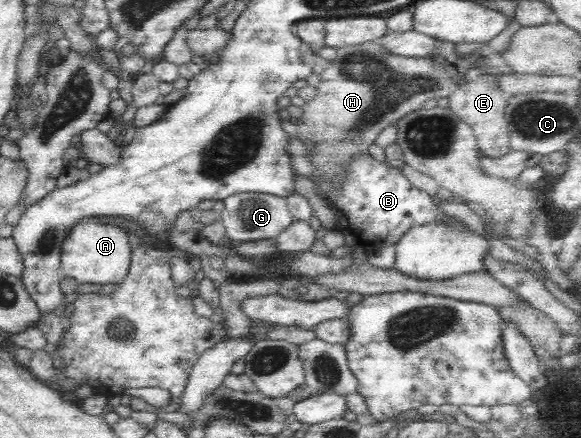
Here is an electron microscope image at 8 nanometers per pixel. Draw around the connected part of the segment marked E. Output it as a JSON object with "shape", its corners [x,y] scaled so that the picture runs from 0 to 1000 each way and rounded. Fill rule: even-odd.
{"shape":[[[850,167],[828,169],[816,183],[800,183],[771,221],[769,244],[811,290],[830,358],[859,358],[880,342],[878,299],[867,251],[873,244],[874,224],[876,219],[855,199]]]}

